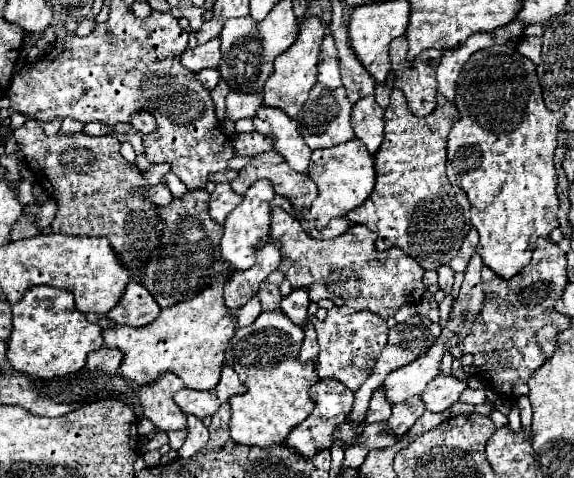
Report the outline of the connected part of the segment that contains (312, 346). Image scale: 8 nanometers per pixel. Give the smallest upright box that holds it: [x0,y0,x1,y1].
[301,324,319,362]

